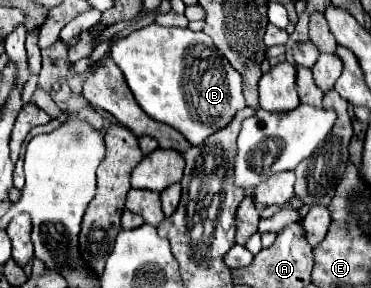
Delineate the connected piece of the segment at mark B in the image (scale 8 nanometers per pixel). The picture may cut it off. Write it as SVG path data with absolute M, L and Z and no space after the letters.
M152 23L144 29L134 31L132 35L128 35L124 39L118 39L112 45L110 57L122 69L122 73L126 77L126 83L128 83L130 91L134 93L138 105L152 119L156 119L160 123L166 123L166 125L174 127L176 131L180 131L184 135L184 139L194 147L202 145L208 135L212 135L220 127L228 125L232 121L232 117L236 115L236 111L240 111L246 105L244 95L242 95L240 73L234 71L228 65L228 61L224 61L222 53L216 49L212 39L202 31L194 33L188 27L184 27L184 29L180 29L180 27L162 27L158 23Z

